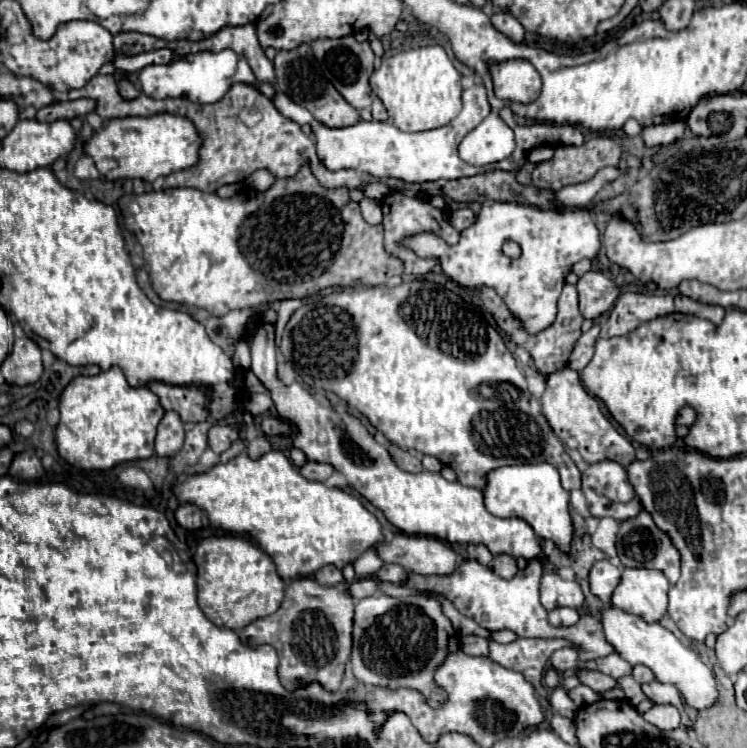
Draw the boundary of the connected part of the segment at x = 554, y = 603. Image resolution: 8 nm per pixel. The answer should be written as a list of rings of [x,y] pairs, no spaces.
[[[545,573],[541,577],[541,605],[547,611],[555,607],[579,609],[585,605],[585,597],[575,581],[565,581],[557,573]]]

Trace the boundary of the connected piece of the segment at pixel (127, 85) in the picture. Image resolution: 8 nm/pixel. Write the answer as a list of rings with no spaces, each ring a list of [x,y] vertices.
[[[123,79],[123,81],[119,83],[119,93],[121,93],[121,97],[125,97],[127,101],[131,101],[133,97],[139,97],[139,89],[137,89],[131,81],[127,81],[127,79]]]

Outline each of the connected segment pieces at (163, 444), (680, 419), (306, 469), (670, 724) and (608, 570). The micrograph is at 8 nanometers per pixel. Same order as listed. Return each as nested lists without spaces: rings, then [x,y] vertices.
[[[167,411],[157,429],[157,439],[155,439],[157,455],[159,457],[175,455],[183,447],[183,439],[185,439],[185,423],[181,421],[179,413]]]
[[[681,407],[675,417],[675,423],[689,427],[689,425],[693,425],[693,421],[695,421],[695,411],[691,407]]]
[[[307,461],[301,469],[299,469],[299,473],[305,477],[305,479],[309,479],[309,481],[325,481],[327,477],[331,477],[333,475],[333,467],[331,465],[325,465],[325,463],[315,463],[315,461]]]
[[[655,705],[643,717],[661,731],[673,731],[681,725],[681,715],[673,705]]]
[[[607,559],[597,561],[597,565],[593,565],[591,575],[589,575],[589,585],[591,585],[591,593],[597,595],[603,603],[611,601],[611,595],[615,591],[615,587],[621,581],[621,569],[613,567]]]

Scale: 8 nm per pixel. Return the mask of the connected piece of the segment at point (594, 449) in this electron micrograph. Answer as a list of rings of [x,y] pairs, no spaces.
[[[565,367],[557,373],[551,373],[547,377],[547,389],[541,397],[541,403],[543,403],[543,415],[547,417],[549,425],[553,427],[553,433],[569,449],[577,449],[587,463],[611,459],[611,461],[621,463],[623,467],[629,467],[635,461],[633,445],[629,443],[627,437],[617,433],[617,429],[611,425],[611,421],[601,413],[599,401],[585,391],[577,371]]]

